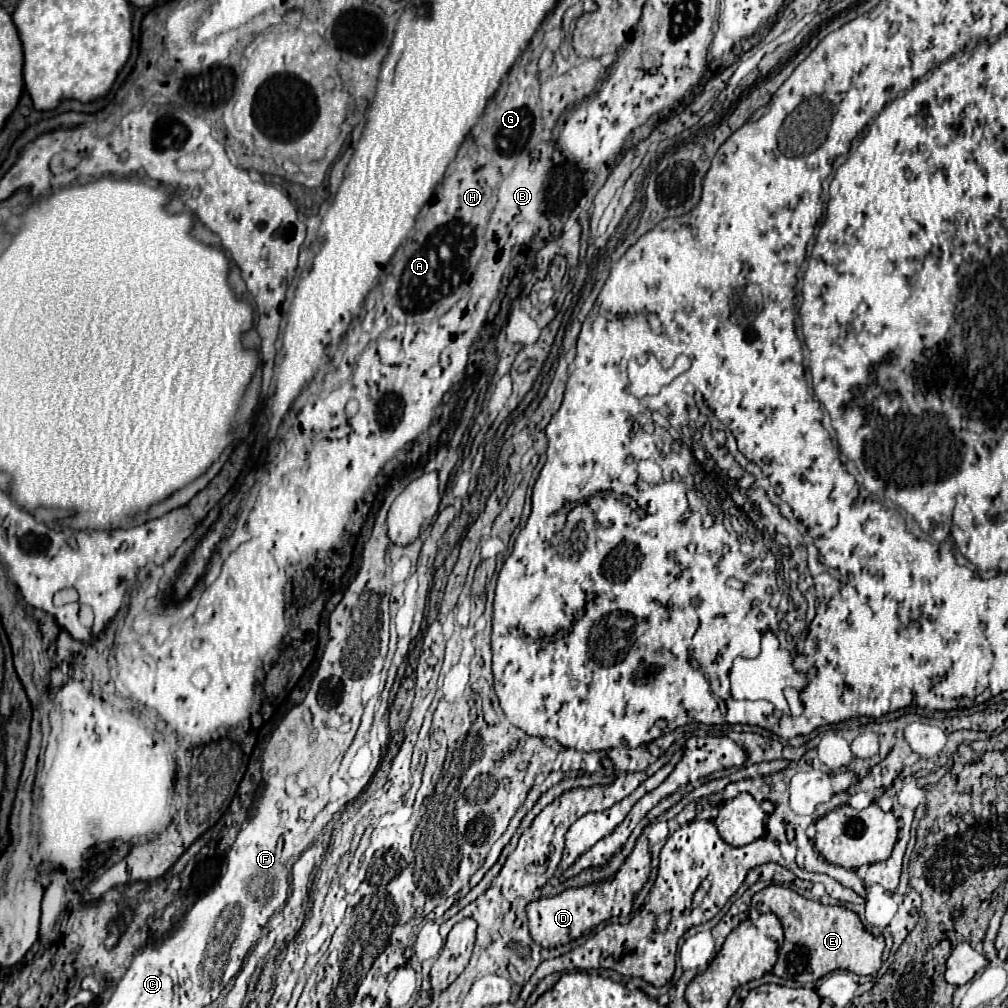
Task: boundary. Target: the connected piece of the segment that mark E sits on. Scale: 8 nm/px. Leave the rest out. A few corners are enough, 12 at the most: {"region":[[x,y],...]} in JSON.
{"region":[[784,886],[752,898],[784,944],[774,974],[816,982],[874,974],[884,938],[844,906]]}

